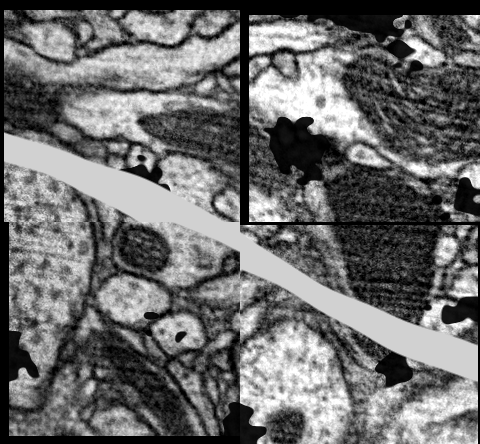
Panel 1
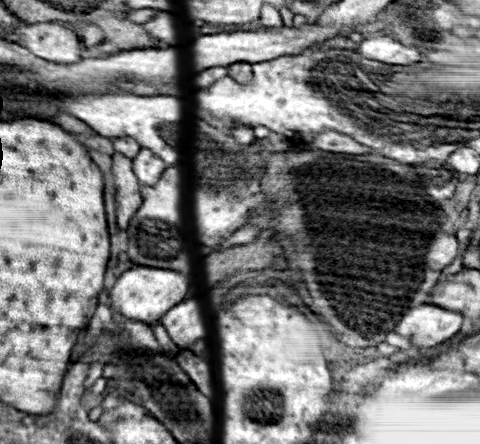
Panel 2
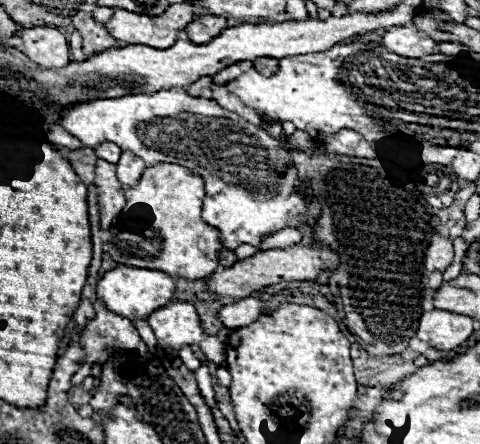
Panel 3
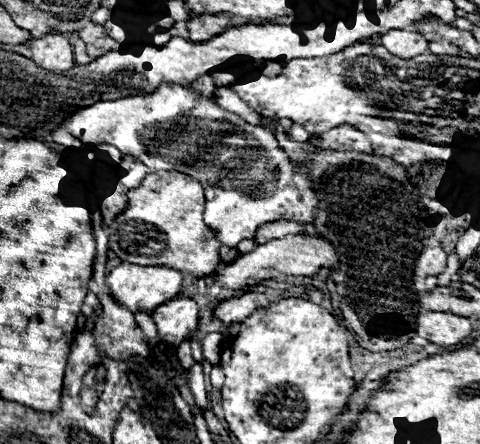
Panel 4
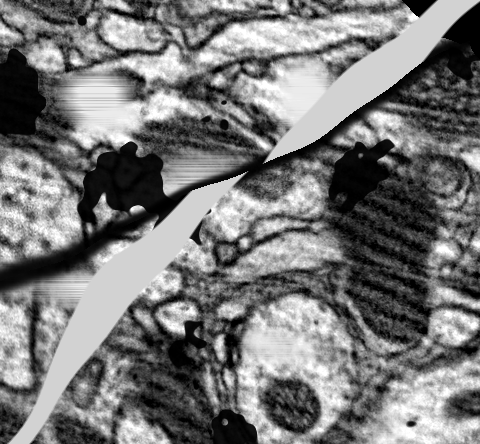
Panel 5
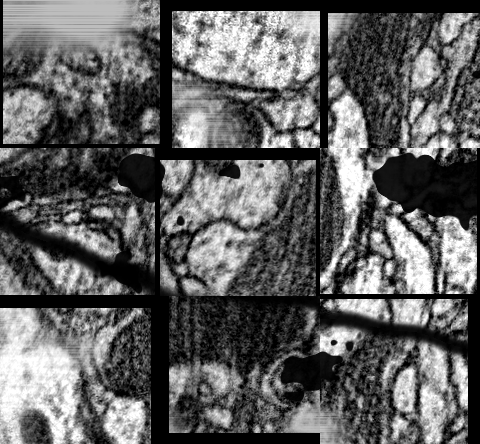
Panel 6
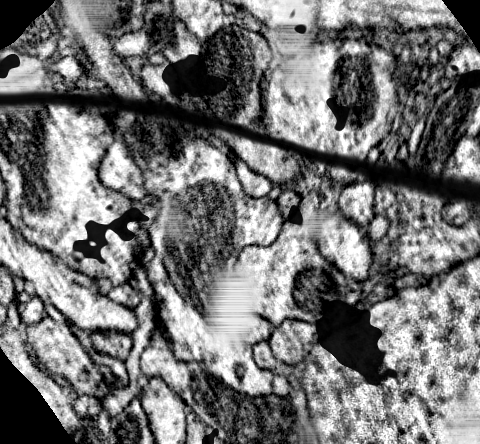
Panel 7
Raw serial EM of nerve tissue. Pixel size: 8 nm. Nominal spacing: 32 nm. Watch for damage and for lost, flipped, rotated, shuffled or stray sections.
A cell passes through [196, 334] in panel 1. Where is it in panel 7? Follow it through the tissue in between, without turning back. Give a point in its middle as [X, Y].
[359, 200]

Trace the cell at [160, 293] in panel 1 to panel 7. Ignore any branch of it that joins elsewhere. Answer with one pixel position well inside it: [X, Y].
[346, 244]

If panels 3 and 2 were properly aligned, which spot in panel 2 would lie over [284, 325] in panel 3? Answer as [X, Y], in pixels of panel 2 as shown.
[243, 317]

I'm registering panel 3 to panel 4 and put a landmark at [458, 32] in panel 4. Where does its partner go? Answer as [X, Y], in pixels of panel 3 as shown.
[466, 31]

